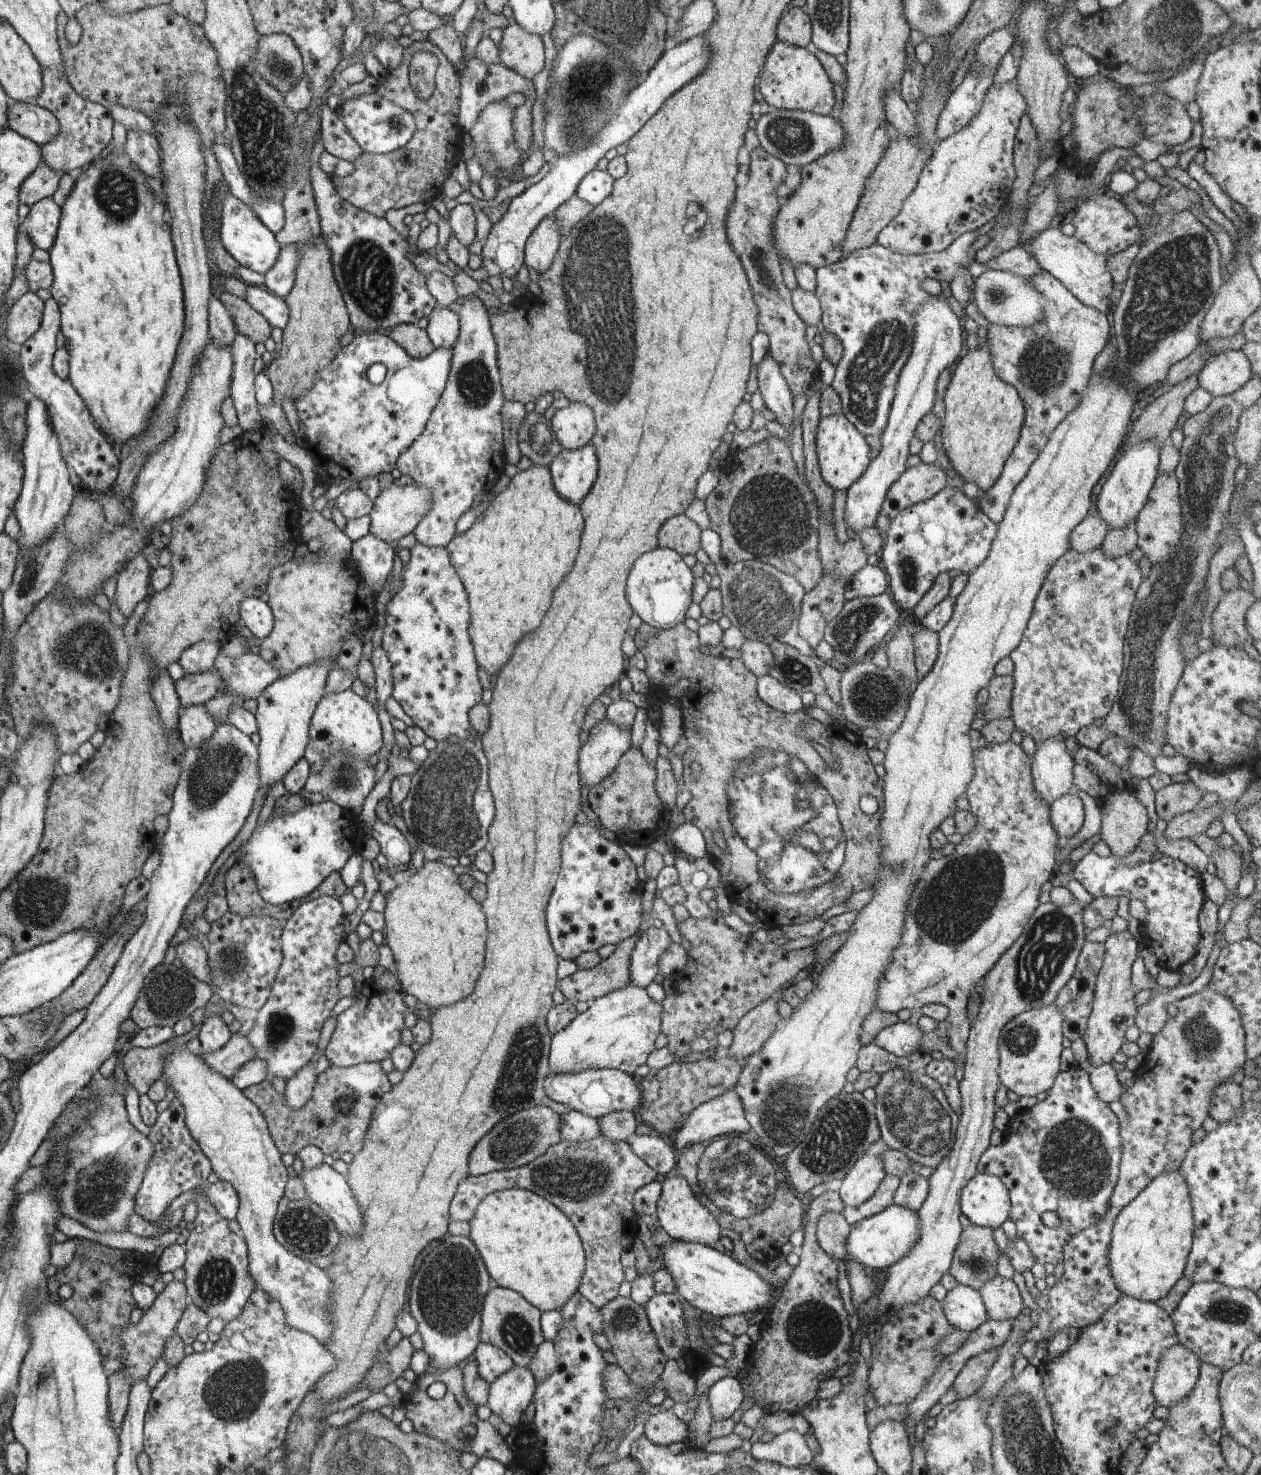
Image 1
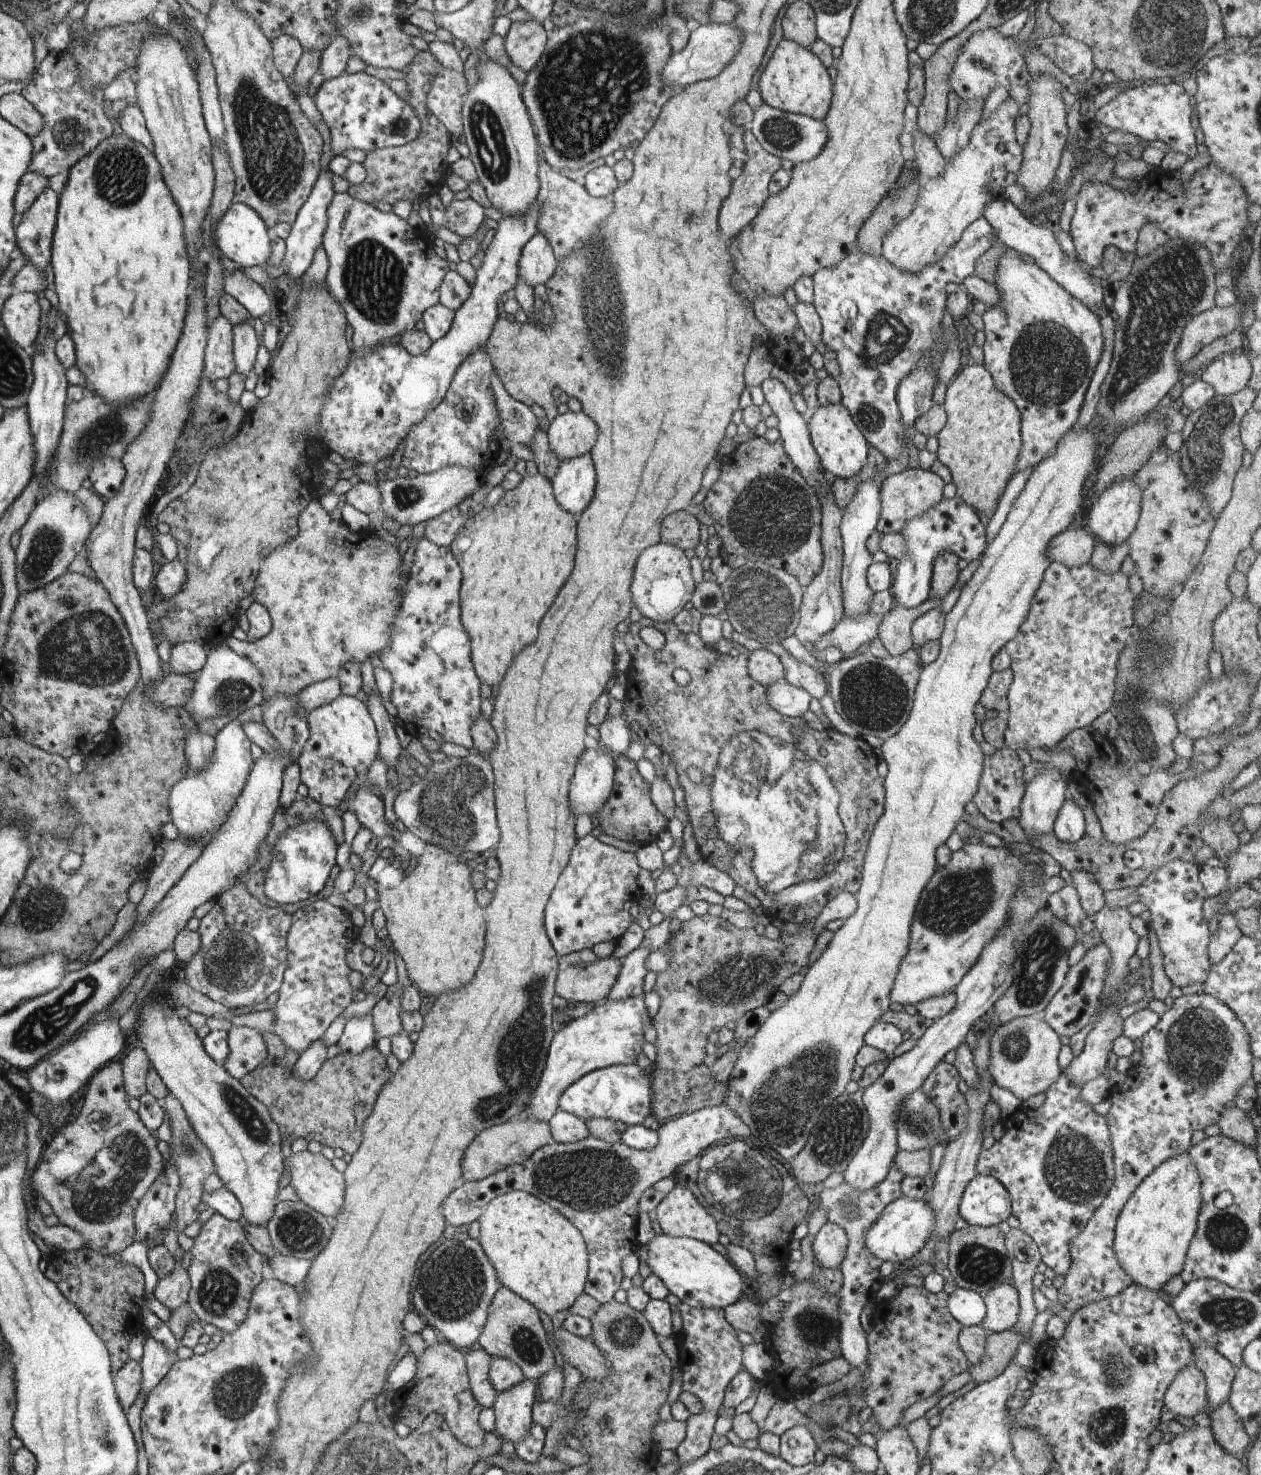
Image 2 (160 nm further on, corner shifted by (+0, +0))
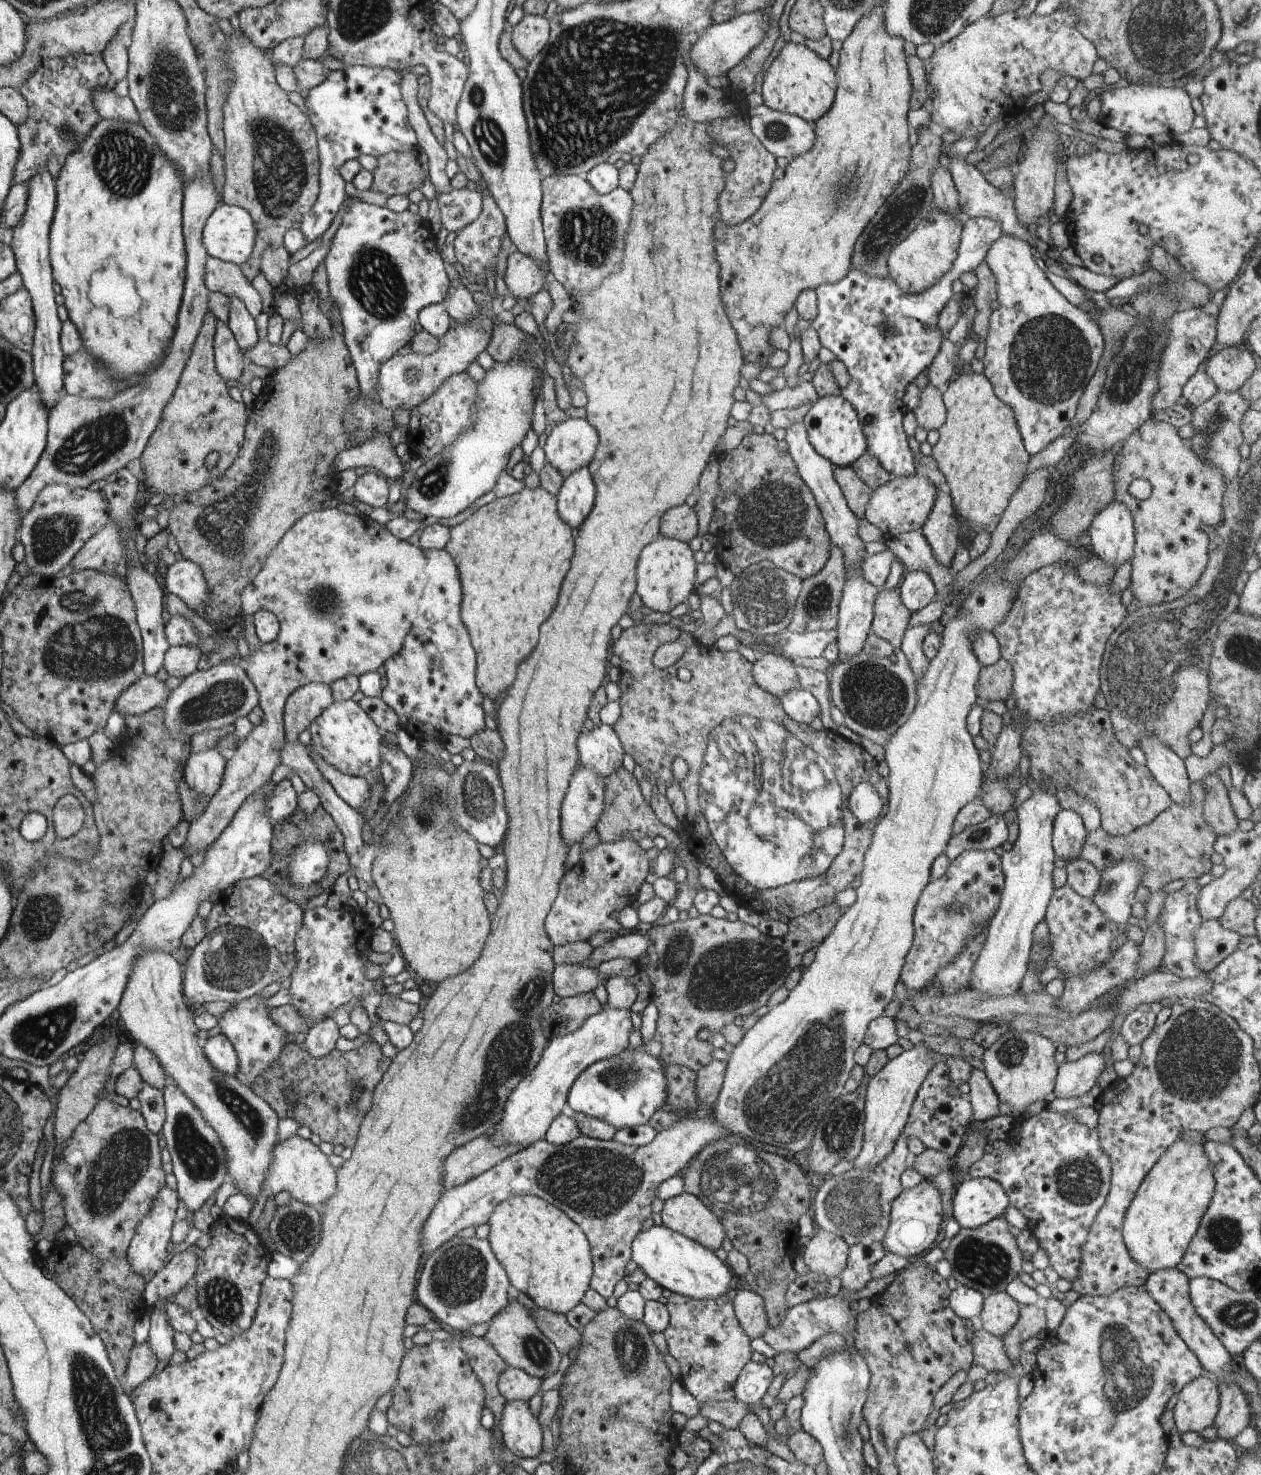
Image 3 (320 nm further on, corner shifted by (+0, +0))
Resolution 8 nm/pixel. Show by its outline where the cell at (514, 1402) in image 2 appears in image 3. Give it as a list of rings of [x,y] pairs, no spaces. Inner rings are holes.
[[[507,1401],[501,1431],[507,1454],[515,1459],[534,1458],[542,1450],[542,1430],[526,1401]]]

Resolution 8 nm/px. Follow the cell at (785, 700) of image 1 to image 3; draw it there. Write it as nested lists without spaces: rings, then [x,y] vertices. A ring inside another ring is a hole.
[[[806,689],[791,690],[781,699],[783,709],[792,720],[798,724],[810,724],[816,717],[820,716],[819,700]]]

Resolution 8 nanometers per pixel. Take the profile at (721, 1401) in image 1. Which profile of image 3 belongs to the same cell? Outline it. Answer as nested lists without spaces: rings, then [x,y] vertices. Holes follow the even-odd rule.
[[[750,1359],[735,1382],[735,1401],[748,1405],[762,1400],[774,1377],[771,1362],[760,1363]]]

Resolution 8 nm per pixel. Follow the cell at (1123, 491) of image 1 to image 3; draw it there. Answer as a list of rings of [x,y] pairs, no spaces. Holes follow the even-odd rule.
[[[1118,501],[1102,509],[1090,525],[1087,546],[1092,555],[1118,568],[1135,553],[1135,526],[1132,513]]]

